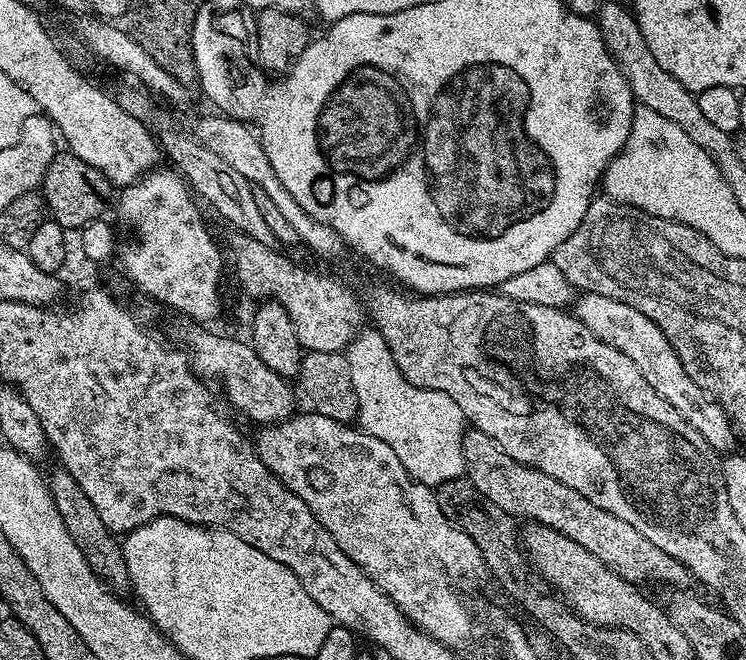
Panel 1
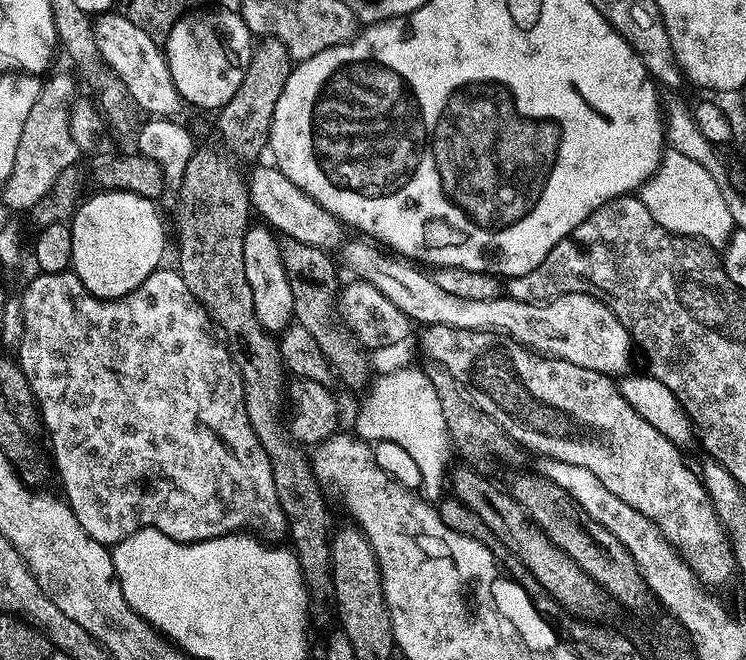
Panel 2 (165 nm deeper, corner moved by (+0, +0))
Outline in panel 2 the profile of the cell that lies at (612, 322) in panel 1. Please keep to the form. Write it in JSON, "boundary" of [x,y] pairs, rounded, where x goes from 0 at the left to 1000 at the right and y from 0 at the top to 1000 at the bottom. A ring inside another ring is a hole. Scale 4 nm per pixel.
{"boundary":[[[477,362],[483,364],[469,365],[457,379],[454,392],[458,400],[461,392],[473,420],[512,439],[512,445],[517,445],[517,452],[523,452],[523,458],[528,458],[528,464],[534,464],[534,470],[539,470],[539,476],[544,476],[559,492],[587,491],[619,500],[673,503],[716,533],[769,548],[769,555],[786,555],[786,561],[807,564],[818,571],[824,571],[826,564],[836,567],[843,562],[840,558],[847,552],[850,535],[845,506],[834,488],[828,488],[824,476],[796,448],[759,445],[716,461],[688,455],[680,445],[651,458],[613,452],[610,445],[592,439],[584,423],[575,414],[572,418],[568,414],[572,411],[564,409],[556,398],[532,391],[492,362]]]}

